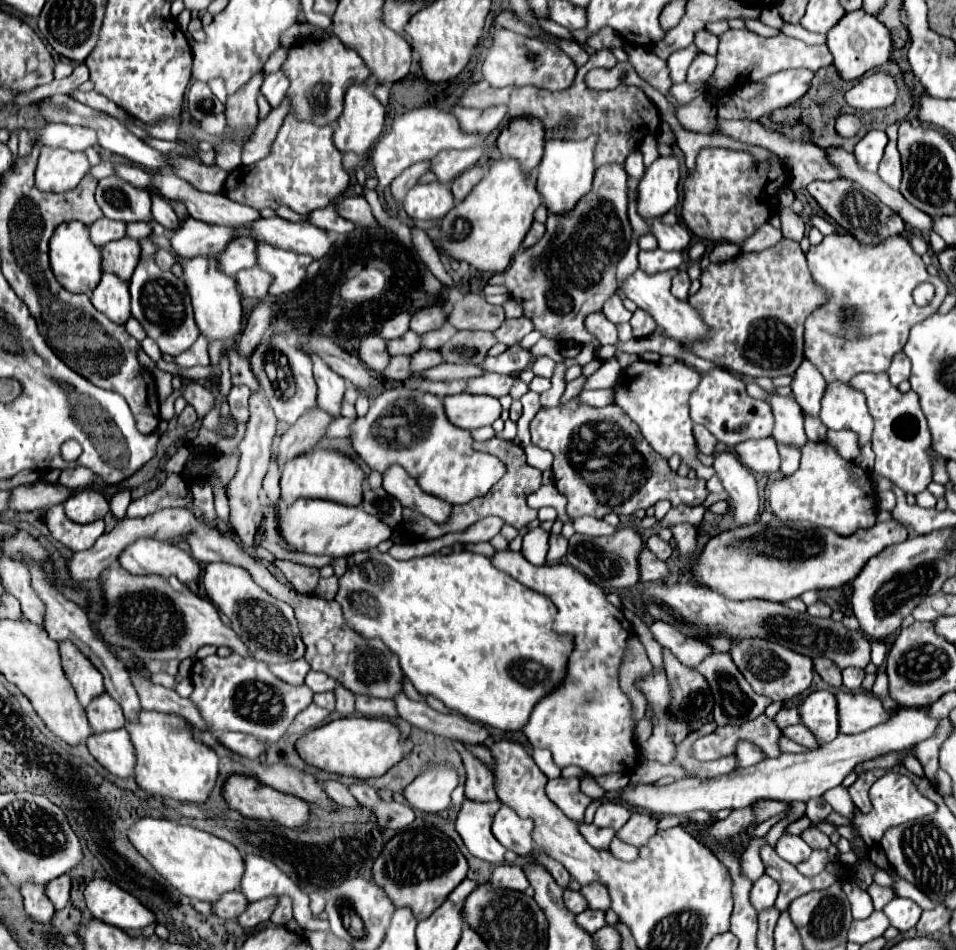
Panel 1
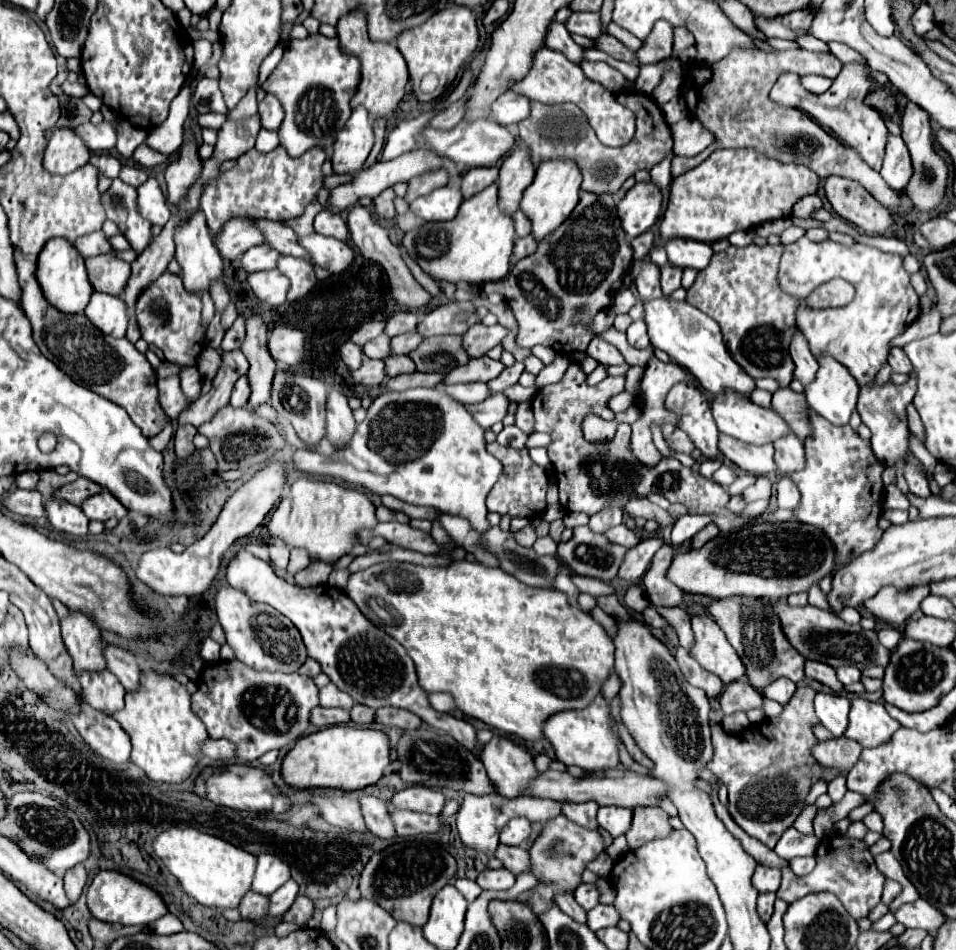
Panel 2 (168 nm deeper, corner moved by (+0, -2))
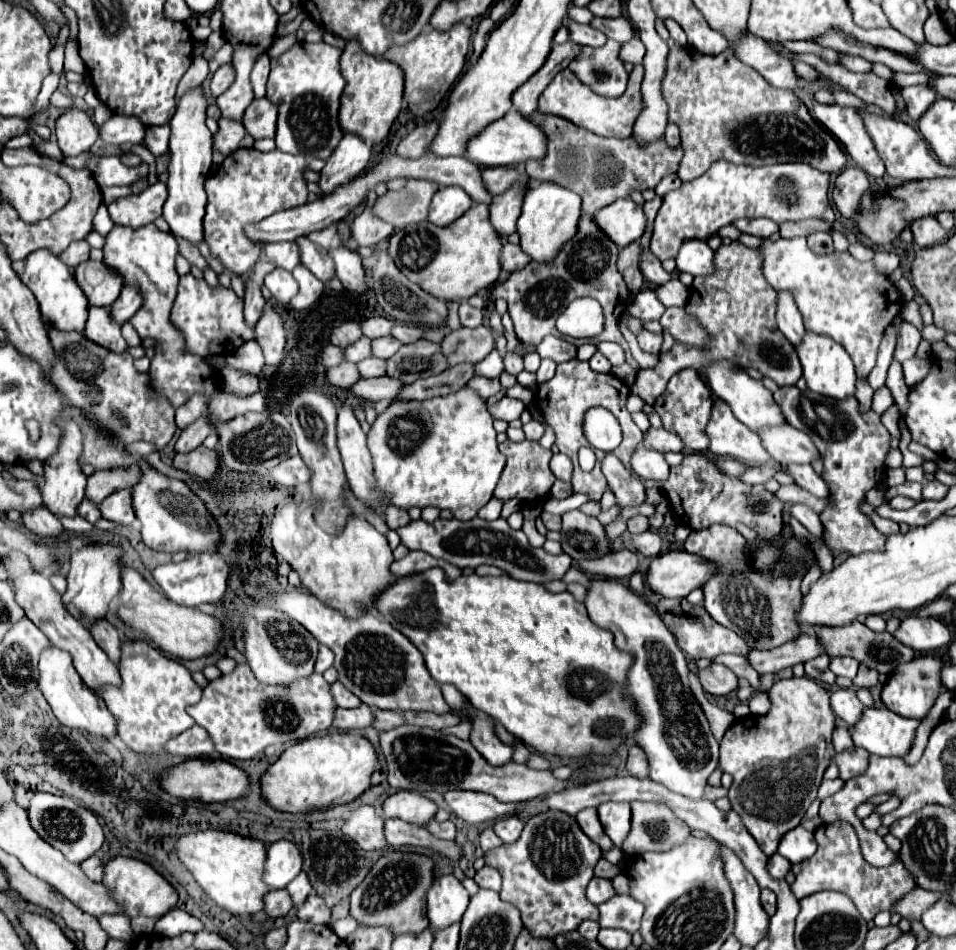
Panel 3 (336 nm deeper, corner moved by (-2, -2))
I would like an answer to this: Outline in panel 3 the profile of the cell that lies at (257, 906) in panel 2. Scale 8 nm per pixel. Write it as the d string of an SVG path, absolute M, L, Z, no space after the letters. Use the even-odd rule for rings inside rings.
M275 889L275 891L269 891L265 895L265 911L277 919L277 917L285 917L293 907L293 901L291 901L291 895L285 891L285 889Z

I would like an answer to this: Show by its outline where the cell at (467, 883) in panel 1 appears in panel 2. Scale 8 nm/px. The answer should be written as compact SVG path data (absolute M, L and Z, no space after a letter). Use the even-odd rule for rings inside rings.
M455 879L453 885L457 887L457 891L459 891L469 903L473 903L473 901L479 897L479 893L483 891L475 881L469 881L469 879Z

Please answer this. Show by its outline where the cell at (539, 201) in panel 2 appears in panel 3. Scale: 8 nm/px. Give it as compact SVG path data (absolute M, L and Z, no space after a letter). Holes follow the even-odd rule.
M543 183L539 187L529 189L523 199L523 213L517 221L519 245L523 253L529 255L531 261L549 263L563 249L563 245L577 233L579 215L581 215L581 197L577 193L557 187L553 183Z

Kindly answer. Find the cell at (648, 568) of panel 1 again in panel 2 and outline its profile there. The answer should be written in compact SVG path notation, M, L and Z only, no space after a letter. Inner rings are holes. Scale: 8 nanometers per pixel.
M661 537L659 539L645 539L639 545L635 545L633 549L629 549L623 559L623 567L619 569L619 577L629 583L639 583L641 577L645 575L645 571L649 569L655 551L663 543L665 543L665 539L661 539Z

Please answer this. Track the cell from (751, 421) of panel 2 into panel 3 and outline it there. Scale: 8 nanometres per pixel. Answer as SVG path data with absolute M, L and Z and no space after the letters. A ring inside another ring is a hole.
M791 425L765 427L759 431L759 435L769 455L781 465L791 465L791 463L811 465L815 459L821 457L809 435Z

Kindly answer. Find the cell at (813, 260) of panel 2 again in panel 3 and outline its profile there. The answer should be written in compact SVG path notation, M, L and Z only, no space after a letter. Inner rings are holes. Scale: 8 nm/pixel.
M805 237L795 239L763 239L757 247L761 269L775 291L791 289L797 295L797 307L805 327L821 335L829 335L841 343L851 355L857 375L867 377L877 361L881 337L901 311L901 295L895 285L879 273L871 261L855 261L849 253L833 251L829 255L813 255Z

